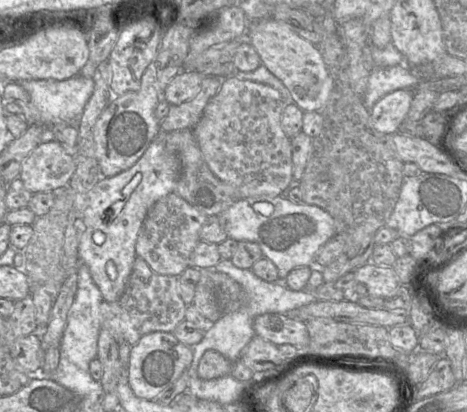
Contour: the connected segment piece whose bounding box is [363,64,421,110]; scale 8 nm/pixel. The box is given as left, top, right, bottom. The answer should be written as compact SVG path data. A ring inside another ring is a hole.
M405 64L375 68L369 76L363 95L364 106L371 110L374 104L386 94L397 89L414 90L420 82L421 80Z

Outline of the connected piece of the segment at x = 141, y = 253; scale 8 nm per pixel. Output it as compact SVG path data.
M175 193L159 199L148 211L138 233L136 255L160 275L180 276L200 240L200 230L208 216L204 215Z

